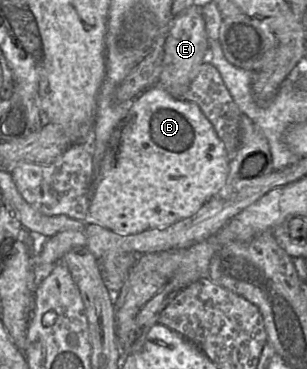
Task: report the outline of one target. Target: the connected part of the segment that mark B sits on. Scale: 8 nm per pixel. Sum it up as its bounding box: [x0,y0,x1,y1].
[89,85,231,235]

